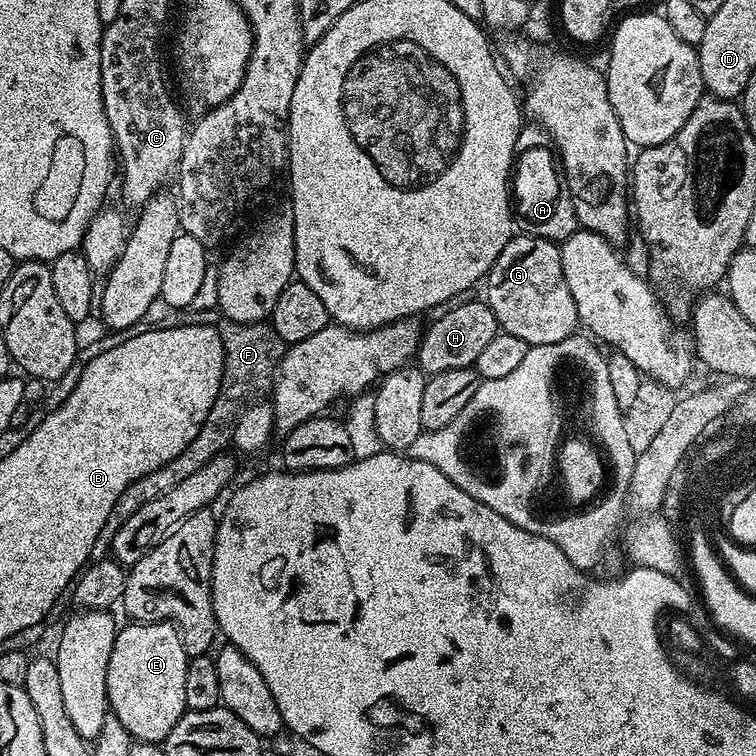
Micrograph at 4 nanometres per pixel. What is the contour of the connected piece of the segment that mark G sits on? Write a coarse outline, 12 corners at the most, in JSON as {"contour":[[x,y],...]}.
{"contour":[[513,235],[486,303],[529,346],[577,331],[557,241]]}

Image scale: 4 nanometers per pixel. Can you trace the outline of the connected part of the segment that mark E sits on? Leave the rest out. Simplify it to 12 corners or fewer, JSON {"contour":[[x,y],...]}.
{"contour":[[128,622],[109,709],[160,744],[186,711],[189,657],[171,622]]}

